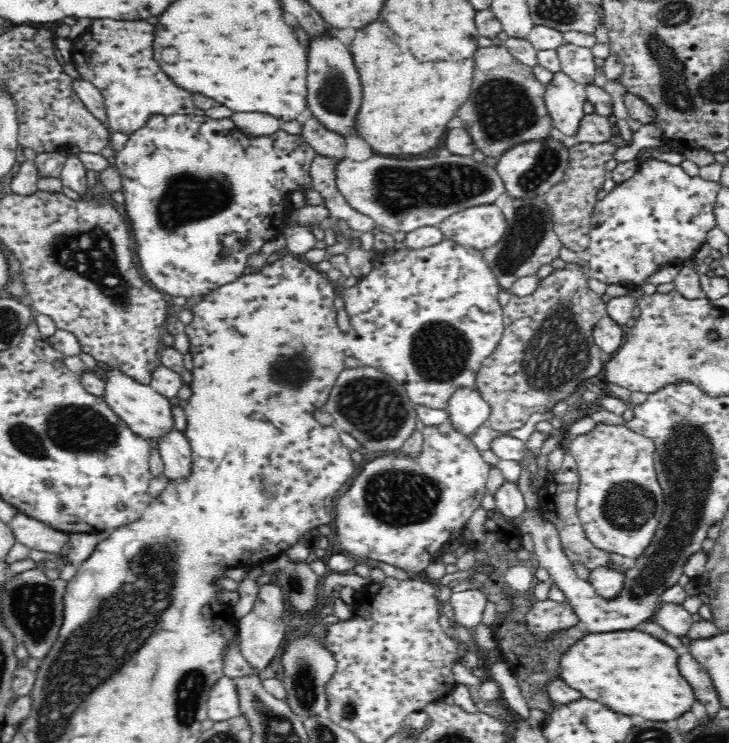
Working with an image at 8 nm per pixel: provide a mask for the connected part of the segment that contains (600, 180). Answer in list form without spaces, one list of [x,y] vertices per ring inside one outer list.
[[[610,139],[600,144],[582,142],[574,145],[569,153],[570,165],[562,181],[550,187],[544,194],[550,208],[553,209],[554,231],[558,233],[562,245],[581,255],[589,248],[591,219],[594,204],[597,202],[597,193],[602,189],[605,180],[610,178],[605,165],[615,158],[617,150],[618,146],[614,146]]]

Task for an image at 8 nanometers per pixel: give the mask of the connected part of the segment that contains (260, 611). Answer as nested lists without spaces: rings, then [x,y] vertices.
[[[276,583],[264,584],[258,588],[253,607],[249,614],[240,618],[240,654],[248,662],[251,668],[264,670],[277,651],[281,648],[284,636],[286,636],[286,618],[290,615],[286,606],[285,596],[280,586]]]

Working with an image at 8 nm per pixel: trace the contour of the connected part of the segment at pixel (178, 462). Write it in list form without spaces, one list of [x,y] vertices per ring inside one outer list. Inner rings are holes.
[[[172,426],[155,440],[155,444],[164,463],[163,475],[168,480],[189,473],[191,448],[186,436],[180,430]]]

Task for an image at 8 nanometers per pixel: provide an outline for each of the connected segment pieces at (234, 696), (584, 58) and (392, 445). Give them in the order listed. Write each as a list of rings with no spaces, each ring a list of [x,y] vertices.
[[[224,676],[216,682],[210,694],[207,715],[214,722],[222,722],[240,713],[240,698],[235,680]]]
[[[564,43],[555,48],[561,65],[561,71],[570,75],[580,84],[588,84],[594,80],[598,71],[594,63],[595,57],[591,48]]]
[[[371,366],[344,368],[331,386],[323,406],[334,419],[333,426],[351,434],[368,451],[400,450],[415,429],[417,412],[402,383]]]

